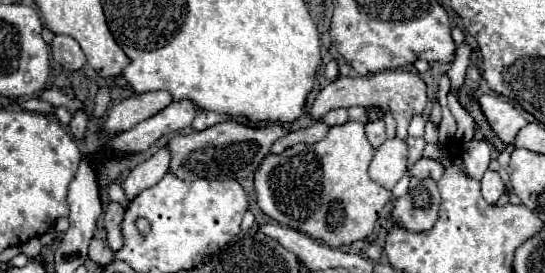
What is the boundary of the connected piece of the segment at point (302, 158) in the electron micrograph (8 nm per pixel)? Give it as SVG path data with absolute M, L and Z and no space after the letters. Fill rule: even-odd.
M349 120L343 126L333 126L329 134L317 144L295 144L283 154L267 154L261 166L257 168L253 180L257 204L263 210L263 214L269 216L271 220L295 228L299 232L305 232L307 236L321 240L327 246L337 248L343 244L365 240L371 236L381 210L391 200L391 192L375 184L367 174L373 152L375 150L365 136L363 124Z

